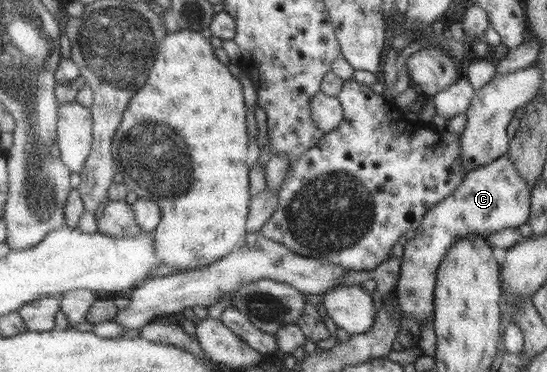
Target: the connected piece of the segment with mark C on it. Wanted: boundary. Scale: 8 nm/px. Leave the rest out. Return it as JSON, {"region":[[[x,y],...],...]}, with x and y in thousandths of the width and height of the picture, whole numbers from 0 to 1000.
{"region":[[[929,414],[916,417],[888,444],[879,444],[863,460],[854,460],[846,489],[834,505],[826,524],[797,548],[771,591],[761,616],[761,637],[746,645],[733,691],[733,720],[720,782],[729,804],[729,817],[742,849],[759,852],[768,882],[777,871],[779,855],[792,841],[795,806],[795,766],[799,758],[799,723],[824,661],[857,632],[896,632],[918,621],[927,610],[951,610],[967,591],[971,575],[971,508],[945,462],[936,425]]]}

